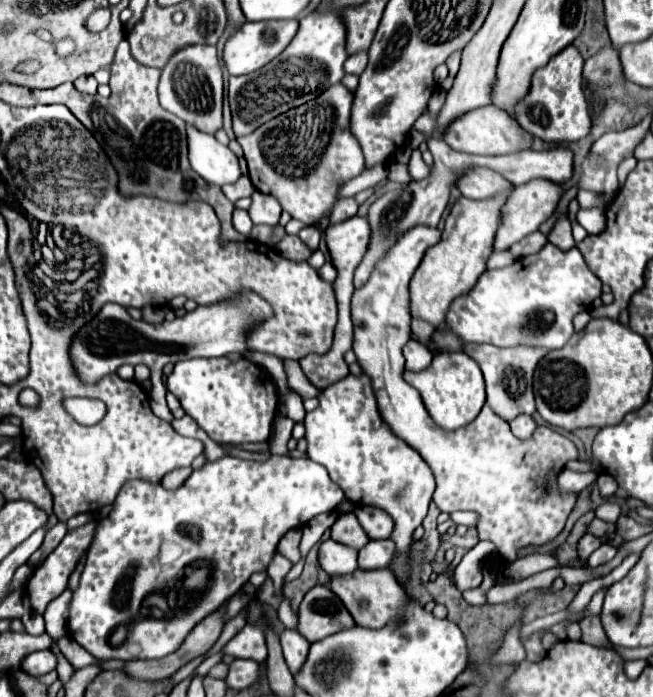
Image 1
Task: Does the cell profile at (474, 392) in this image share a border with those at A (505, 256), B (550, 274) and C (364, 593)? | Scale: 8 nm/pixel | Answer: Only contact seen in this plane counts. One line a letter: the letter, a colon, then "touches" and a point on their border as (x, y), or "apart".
A: apart
B: touches (450, 351)
C: apart

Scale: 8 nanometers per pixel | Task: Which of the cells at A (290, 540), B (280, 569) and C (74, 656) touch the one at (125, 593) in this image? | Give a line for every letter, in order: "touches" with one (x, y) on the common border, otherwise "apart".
A: touches (283, 536)
B: touches (270, 561)
C: touches (83, 648)

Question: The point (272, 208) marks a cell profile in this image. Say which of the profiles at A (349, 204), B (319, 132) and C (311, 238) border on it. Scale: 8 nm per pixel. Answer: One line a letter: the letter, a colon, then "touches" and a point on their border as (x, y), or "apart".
A: apart
B: touches (271, 195)
C: apart

